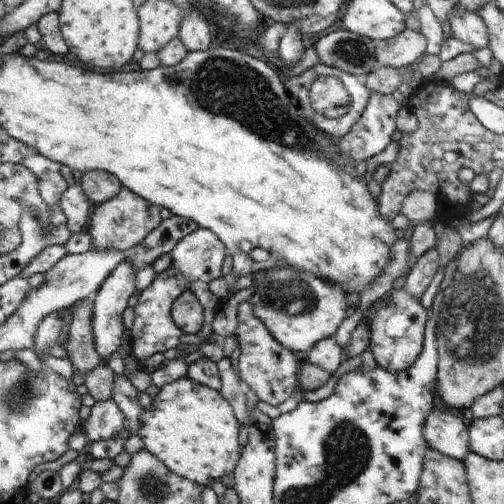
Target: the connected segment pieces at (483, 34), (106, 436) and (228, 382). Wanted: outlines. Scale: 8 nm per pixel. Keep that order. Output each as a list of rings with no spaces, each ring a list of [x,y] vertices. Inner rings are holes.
[[[456,4],[447,16],[451,27],[450,36],[464,44],[471,44],[477,49],[488,46],[488,35],[483,20],[476,14],[457,9]]]
[[[113,400],[95,402],[86,424],[86,438],[93,443],[104,443],[115,439],[126,430],[126,417]]]
[[[222,358],[216,364],[218,365],[219,377],[221,378],[221,387],[218,389],[218,392],[231,406],[240,426],[243,422],[249,420],[249,415],[246,414],[246,407],[244,406],[245,388],[238,378],[235,368],[231,366],[229,358]]]

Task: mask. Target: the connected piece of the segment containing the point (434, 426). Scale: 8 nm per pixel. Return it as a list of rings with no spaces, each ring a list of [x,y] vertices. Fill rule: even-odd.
[[[435,408],[424,419],[422,436],[429,448],[455,461],[463,463],[470,452],[468,428],[459,418]]]

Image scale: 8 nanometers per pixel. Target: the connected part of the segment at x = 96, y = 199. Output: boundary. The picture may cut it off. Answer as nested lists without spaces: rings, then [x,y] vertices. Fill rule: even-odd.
[[[92,171],[84,174],[82,188],[94,204],[104,204],[115,199],[122,192],[122,182],[106,171]]]

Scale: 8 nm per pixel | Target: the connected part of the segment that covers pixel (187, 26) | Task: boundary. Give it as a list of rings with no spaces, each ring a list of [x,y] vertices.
[[[185,9],[178,35],[188,52],[207,49],[211,40],[209,24],[199,9]]]

